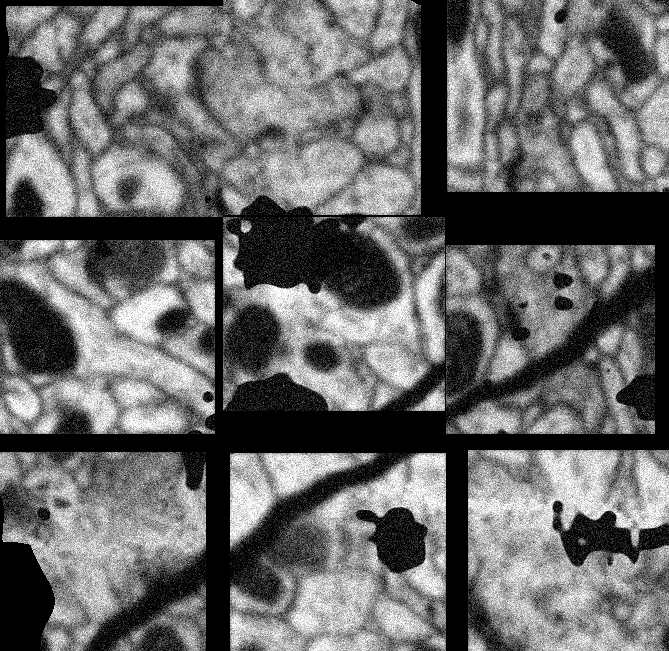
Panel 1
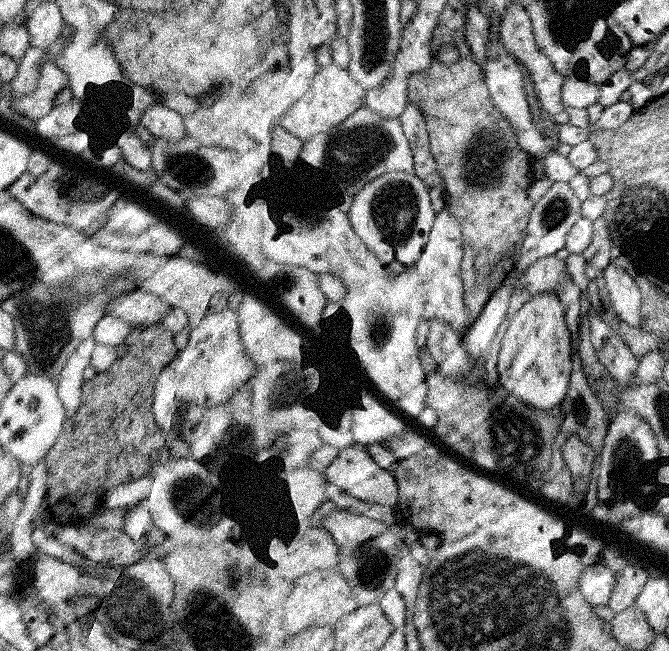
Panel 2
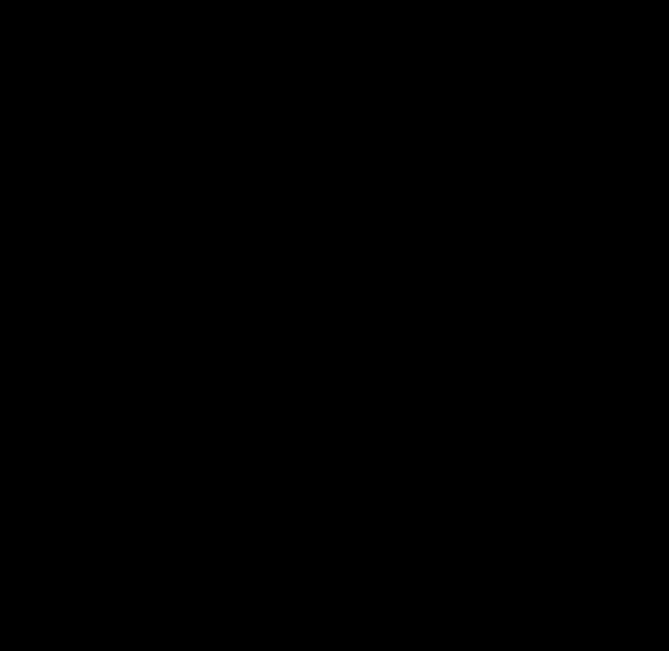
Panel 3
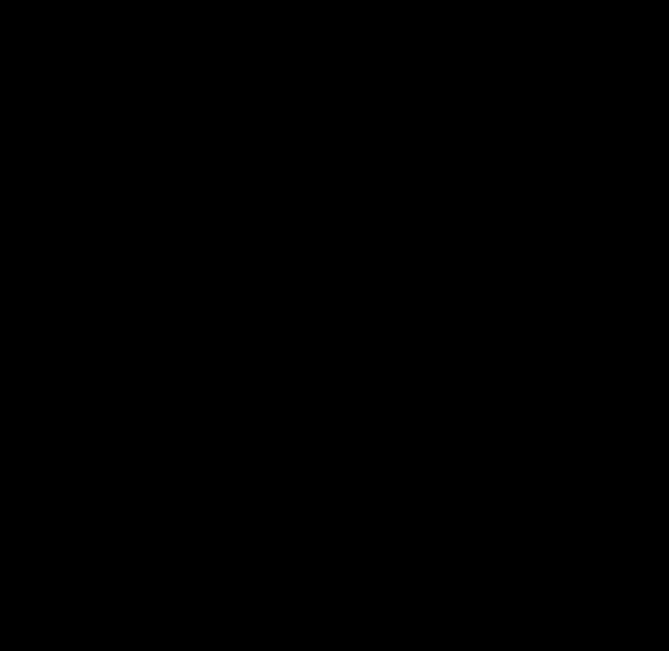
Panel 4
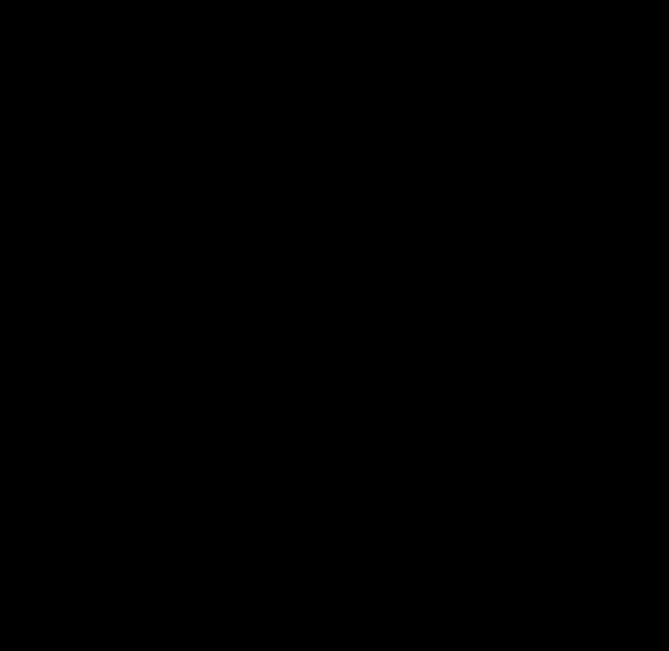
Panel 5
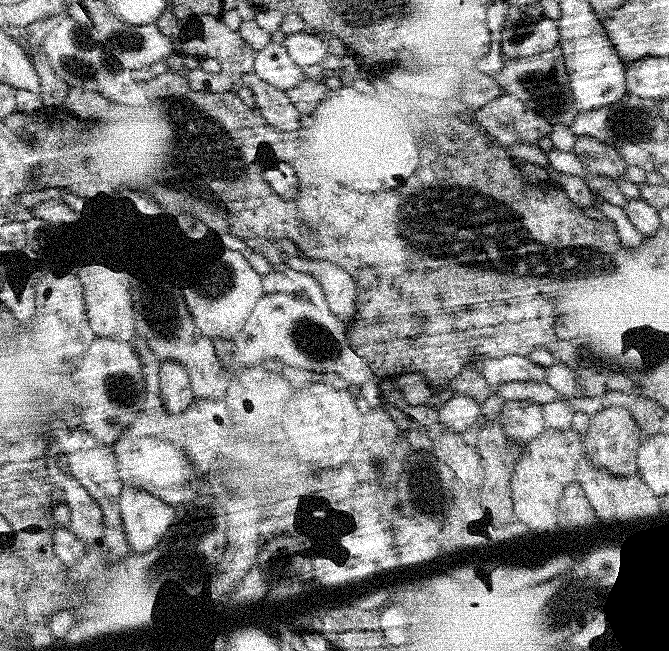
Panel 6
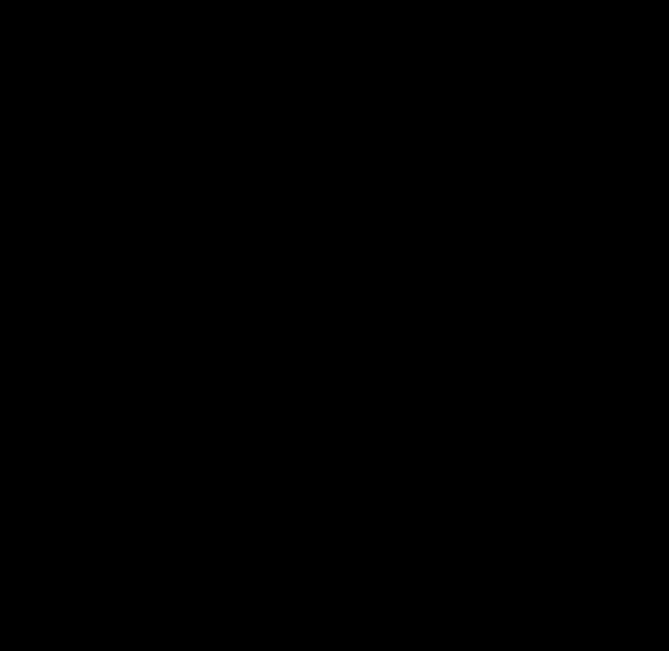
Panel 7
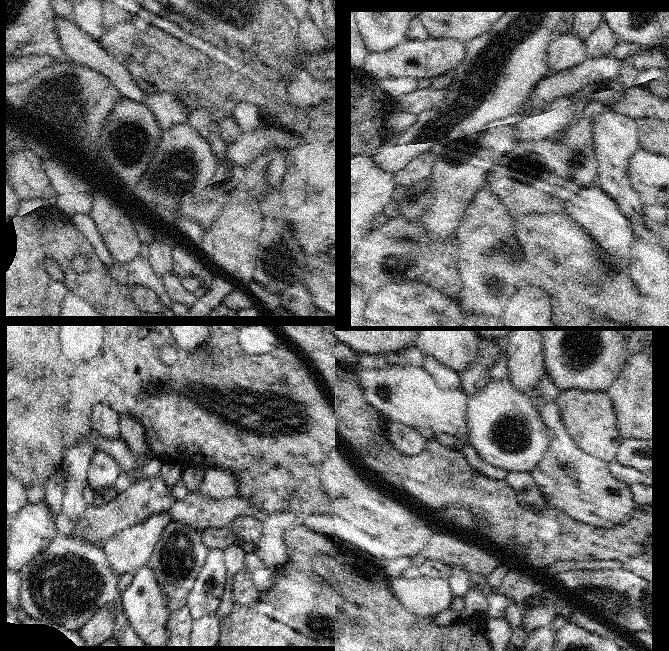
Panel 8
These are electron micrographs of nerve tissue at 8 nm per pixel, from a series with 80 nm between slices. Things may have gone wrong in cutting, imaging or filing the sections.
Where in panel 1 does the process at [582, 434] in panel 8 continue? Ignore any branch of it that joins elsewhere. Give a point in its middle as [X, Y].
[383, 193]

